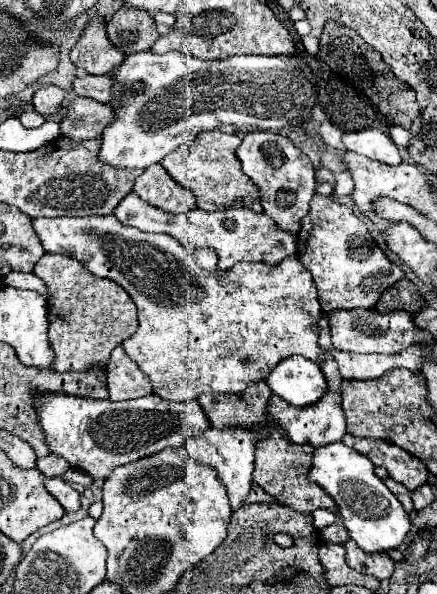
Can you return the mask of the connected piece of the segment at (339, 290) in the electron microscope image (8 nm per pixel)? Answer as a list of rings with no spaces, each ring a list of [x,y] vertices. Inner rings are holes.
[[[314,196],[308,216],[298,232],[298,258],[312,274],[318,288],[322,312],[330,314],[336,308],[352,310],[372,308],[386,288],[404,278],[400,266],[392,264],[370,236],[366,224],[354,216],[352,208],[334,202],[330,196]]]

